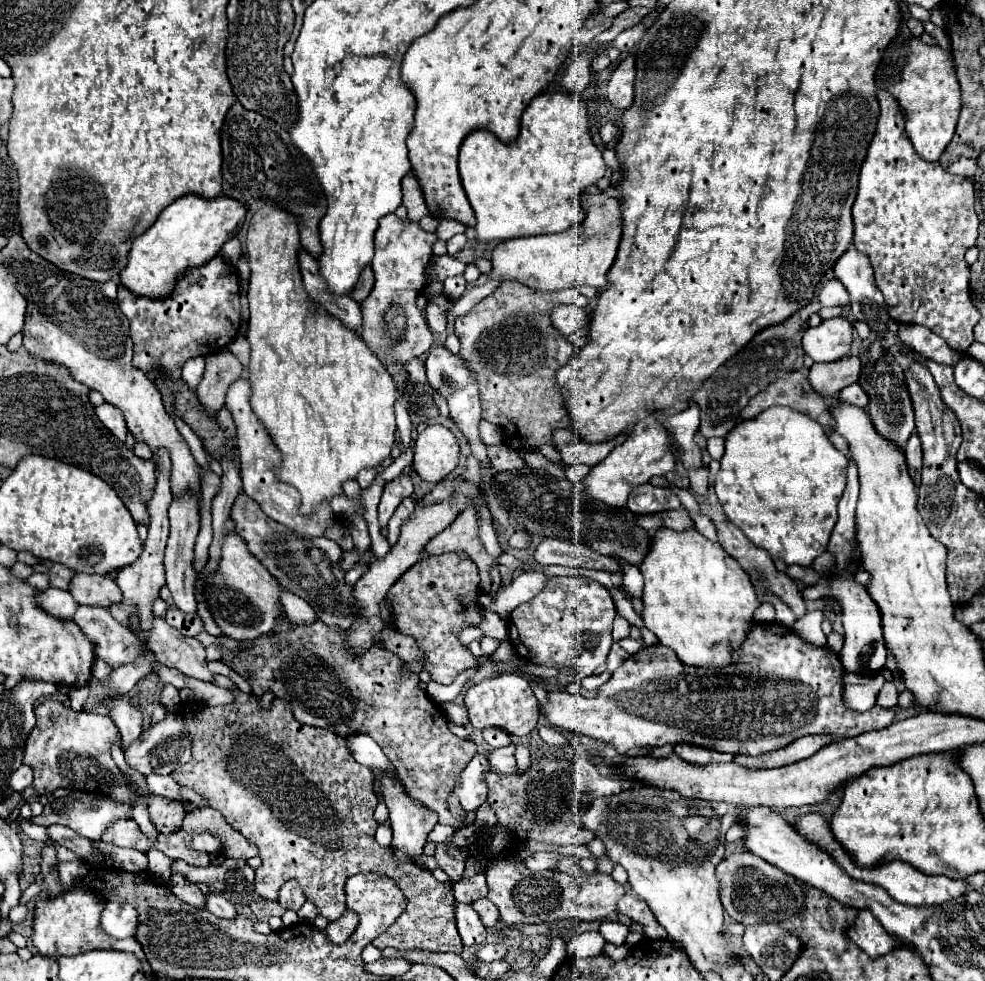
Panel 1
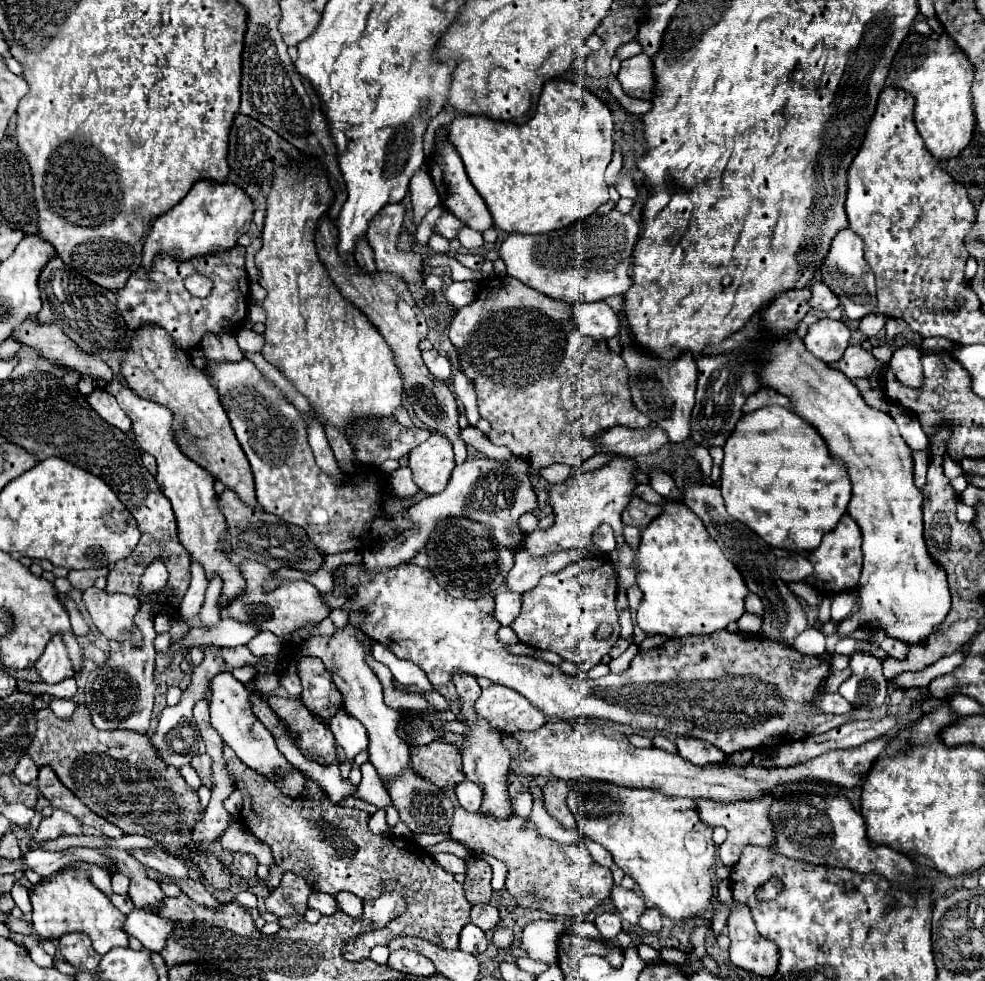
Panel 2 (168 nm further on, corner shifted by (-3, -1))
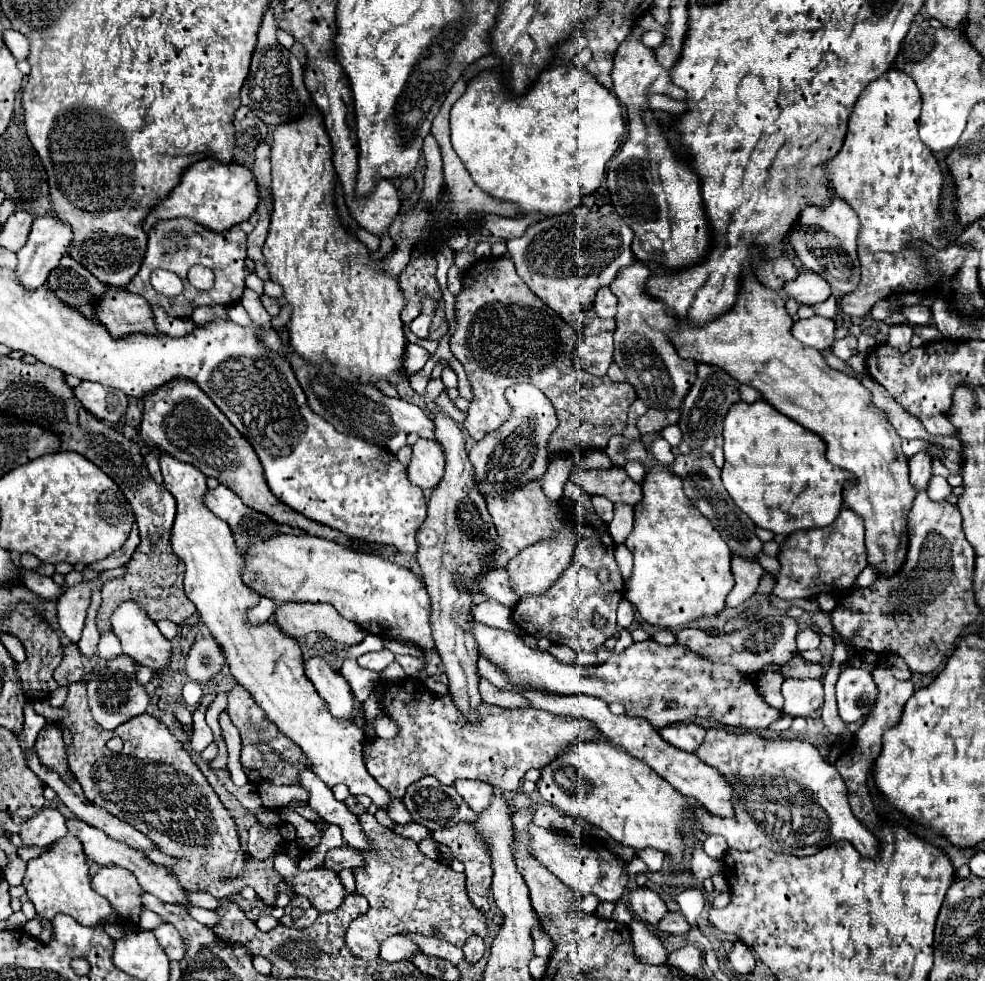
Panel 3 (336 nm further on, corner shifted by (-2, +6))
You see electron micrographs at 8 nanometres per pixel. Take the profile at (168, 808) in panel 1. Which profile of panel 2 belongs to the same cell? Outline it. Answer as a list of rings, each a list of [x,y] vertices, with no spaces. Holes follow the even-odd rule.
[[[77,706],[73,716],[67,720],[59,720],[49,708],[37,712],[37,732],[33,744],[29,748],[29,756],[33,762],[43,768],[51,766],[57,778],[95,814],[103,816],[111,824],[119,826],[125,834],[143,834],[157,842],[161,842],[171,854],[188,854],[189,860],[201,868],[201,872],[211,880],[211,884],[219,890],[229,888],[229,872],[225,866],[209,852],[195,852],[191,846],[189,826],[201,820],[201,806],[197,794],[183,782],[179,770],[173,766],[165,766],[157,760],[155,750],[149,744],[145,734],[129,732],[129,730],[99,730],[93,726],[89,710],[85,706]]]

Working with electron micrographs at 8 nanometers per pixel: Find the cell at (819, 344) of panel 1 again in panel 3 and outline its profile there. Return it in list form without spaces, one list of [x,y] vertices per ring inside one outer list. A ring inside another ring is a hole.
[[[814,315],[810,319],[800,319],[792,325],[792,335],[808,345],[808,347],[814,347],[818,351],[824,351],[828,349],[832,343],[834,343],[834,321],[828,319],[828,317],[820,317],[820,315]]]

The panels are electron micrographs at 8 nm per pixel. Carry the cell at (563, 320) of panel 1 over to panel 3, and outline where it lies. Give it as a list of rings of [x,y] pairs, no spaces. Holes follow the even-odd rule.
[[[600,287],[600,291],[596,293],[596,301],[594,301],[594,307],[598,311],[600,317],[604,319],[612,319],[616,315],[616,303],[614,303],[614,295],[608,287]]]

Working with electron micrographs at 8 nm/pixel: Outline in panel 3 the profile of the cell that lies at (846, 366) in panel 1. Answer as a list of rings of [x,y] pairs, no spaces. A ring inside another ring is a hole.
[[[846,335],[844,339],[834,341],[832,351],[834,351],[834,355],[840,357],[842,361],[850,359],[850,357],[856,353],[856,337],[854,337],[854,335]]]

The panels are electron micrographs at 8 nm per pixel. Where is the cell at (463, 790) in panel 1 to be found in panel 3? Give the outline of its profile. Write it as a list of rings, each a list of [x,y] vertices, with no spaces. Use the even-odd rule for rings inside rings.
[[[458,779],[454,783],[456,791],[460,793],[460,797],[466,801],[466,805],[474,811],[480,813],[480,809],[488,807],[488,801],[492,801],[492,793],[494,787],[484,783],[484,781],[472,781],[472,779]]]

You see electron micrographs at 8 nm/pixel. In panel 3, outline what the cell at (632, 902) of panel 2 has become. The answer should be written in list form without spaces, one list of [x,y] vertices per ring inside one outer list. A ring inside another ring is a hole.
[[[638,887],[630,891],[630,909],[638,913],[640,921],[648,925],[658,925],[658,921],[670,913],[662,897],[650,887]]]

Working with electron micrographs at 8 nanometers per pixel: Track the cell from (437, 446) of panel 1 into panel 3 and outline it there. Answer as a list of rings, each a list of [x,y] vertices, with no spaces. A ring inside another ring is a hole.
[[[418,439],[412,447],[412,459],[406,467],[406,475],[412,485],[420,489],[434,489],[444,475],[444,451],[436,441]]]

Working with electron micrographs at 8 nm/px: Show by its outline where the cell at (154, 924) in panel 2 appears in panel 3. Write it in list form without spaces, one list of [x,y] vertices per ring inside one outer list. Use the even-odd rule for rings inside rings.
[[[164,923],[158,929],[154,929],[154,935],[172,961],[182,961],[186,953],[186,945],[184,945],[182,935],[170,923]]]

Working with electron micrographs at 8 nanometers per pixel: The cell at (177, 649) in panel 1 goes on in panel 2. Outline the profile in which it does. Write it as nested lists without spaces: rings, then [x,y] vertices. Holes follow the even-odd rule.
[[[219,672],[217,676],[213,676],[211,680],[211,726],[219,732],[219,736],[223,738],[223,742],[233,748],[233,752],[237,752],[237,756],[253,770],[257,770],[263,776],[269,776],[271,780],[277,774],[283,774],[279,784],[281,790],[287,796],[301,796],[301,786],[303,786],[303,776],[297,768],[293,768],[285,756],[277,750],[275,740],[271,736],[271,732],[253,716],[251,708],[249,708],[249,690],[245,684],[241,684],[239,680],[233,678],[231,672]]]

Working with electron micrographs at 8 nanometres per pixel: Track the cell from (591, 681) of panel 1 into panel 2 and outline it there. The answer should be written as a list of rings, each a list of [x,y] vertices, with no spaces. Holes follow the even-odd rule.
[[[631,644],[627,650],[621,654],[618,658],[612,659],[608,666],[611,673],[619,674],[626,670],[631,660],[634,658],[634,656],[637,654],[637,652],[640,650],[639,646],[636,644]]]

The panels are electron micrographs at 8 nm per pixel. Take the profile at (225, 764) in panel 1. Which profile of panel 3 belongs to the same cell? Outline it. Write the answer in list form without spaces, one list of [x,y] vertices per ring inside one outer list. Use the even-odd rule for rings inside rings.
[[[370,813],[360,815],[360,825],[374,849],[362,851],[366,867],[354,869],[356,893],[370,901],[370,911],[358,917],[346,931],[346,943],[356,957],[376,959],[380,943],[396,933],[434,935],[456,947],[464,947],[464,941],[472,935],[488,937],[486,917],[474,909],[466,895],[464,873],[456,873],[440,861],[428,859],[420,853],[416,841],[382,827]]]

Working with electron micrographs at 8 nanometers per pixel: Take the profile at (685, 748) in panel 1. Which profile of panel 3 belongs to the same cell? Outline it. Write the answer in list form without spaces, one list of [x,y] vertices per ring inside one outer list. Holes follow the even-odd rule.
[[[694,723],[668,725],[668,727],[660,729],[658,733],[664,741],[668,741],[670,745],[674,745],[682,751],[688,751],[688,753],[692,753],[704,739],[704,729],[700,725],[694,725]]]

